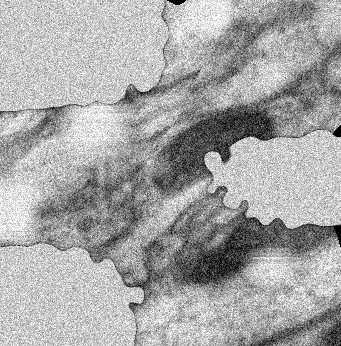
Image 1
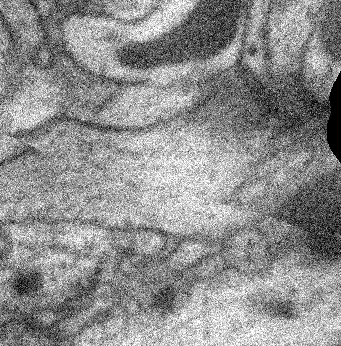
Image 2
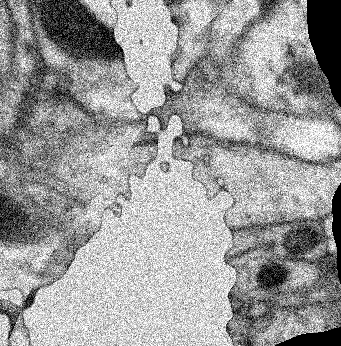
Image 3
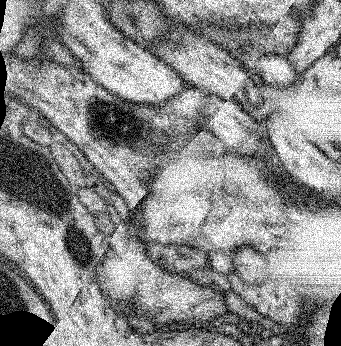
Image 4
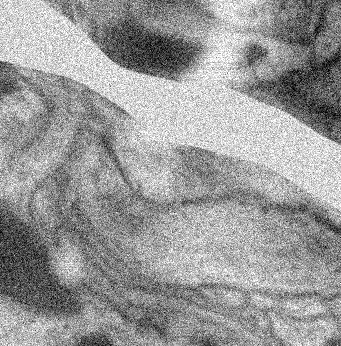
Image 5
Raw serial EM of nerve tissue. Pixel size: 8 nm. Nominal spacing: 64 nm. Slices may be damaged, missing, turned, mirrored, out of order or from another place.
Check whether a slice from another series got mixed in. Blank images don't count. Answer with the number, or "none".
none

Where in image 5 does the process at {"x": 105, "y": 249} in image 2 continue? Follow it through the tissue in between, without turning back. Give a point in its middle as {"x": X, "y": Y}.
{"x": 306, "y": 308}

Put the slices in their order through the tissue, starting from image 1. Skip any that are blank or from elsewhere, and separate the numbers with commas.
1, 4, 5, 3, 2

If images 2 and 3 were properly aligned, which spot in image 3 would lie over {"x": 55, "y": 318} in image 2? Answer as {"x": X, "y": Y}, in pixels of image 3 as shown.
{"x": 249, "y": 314}

